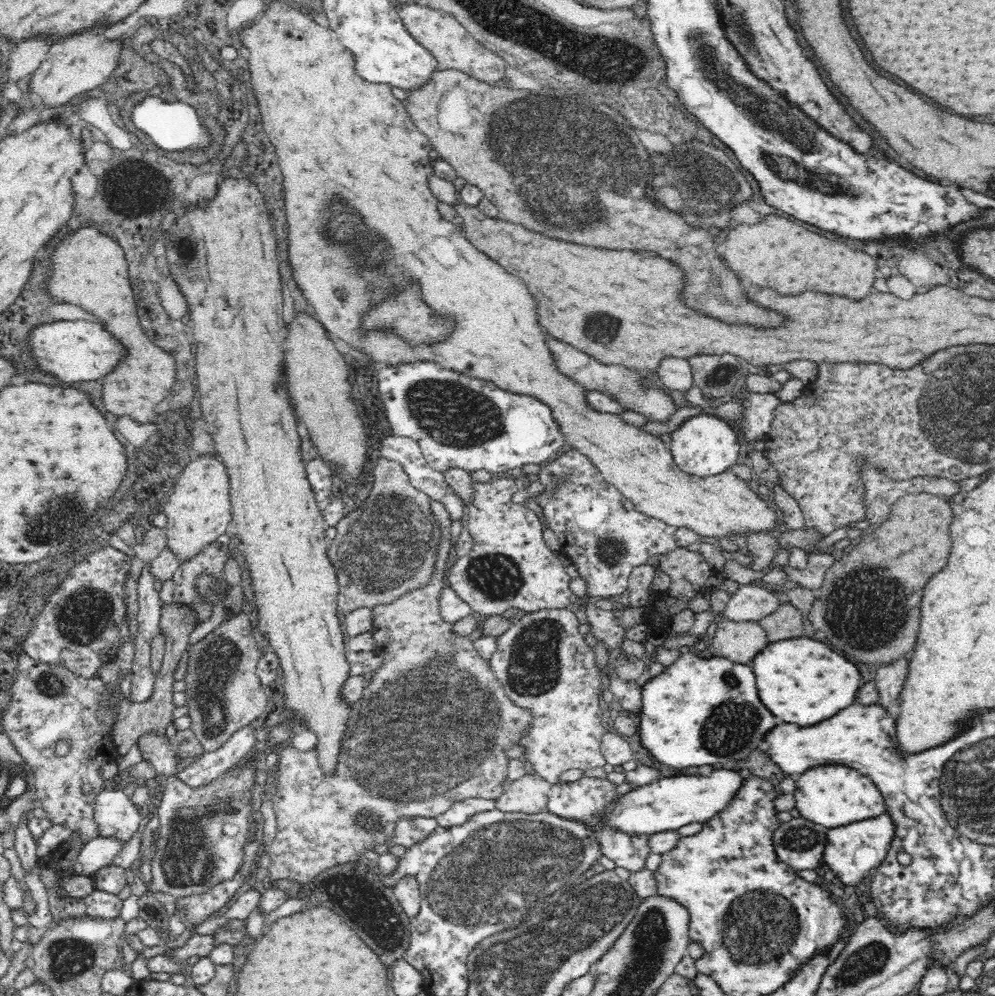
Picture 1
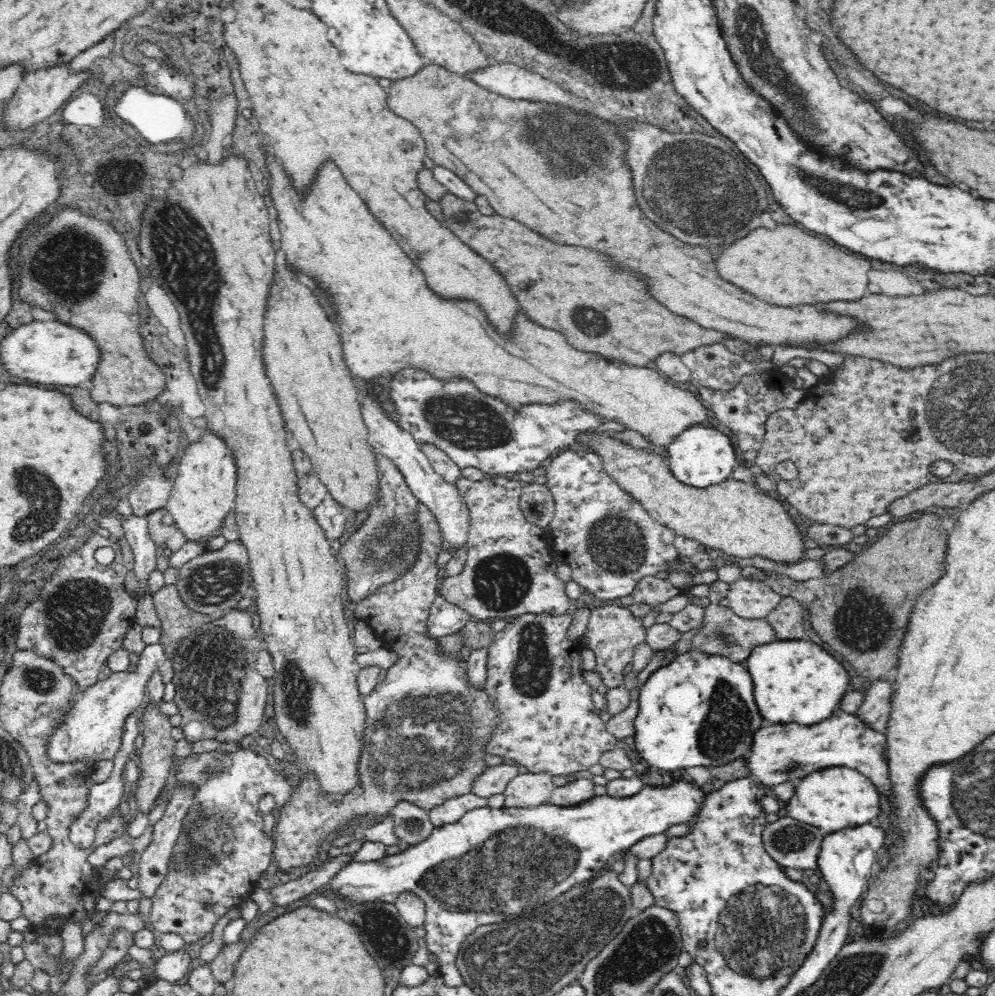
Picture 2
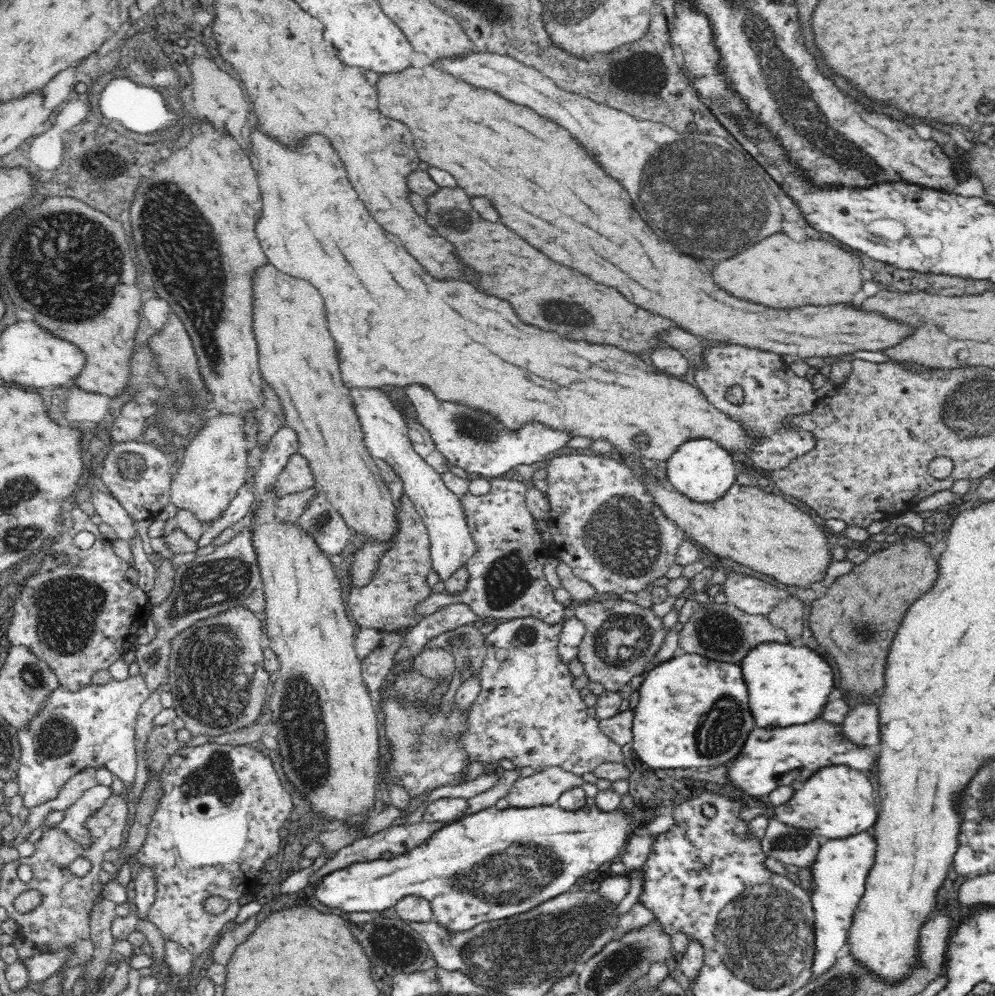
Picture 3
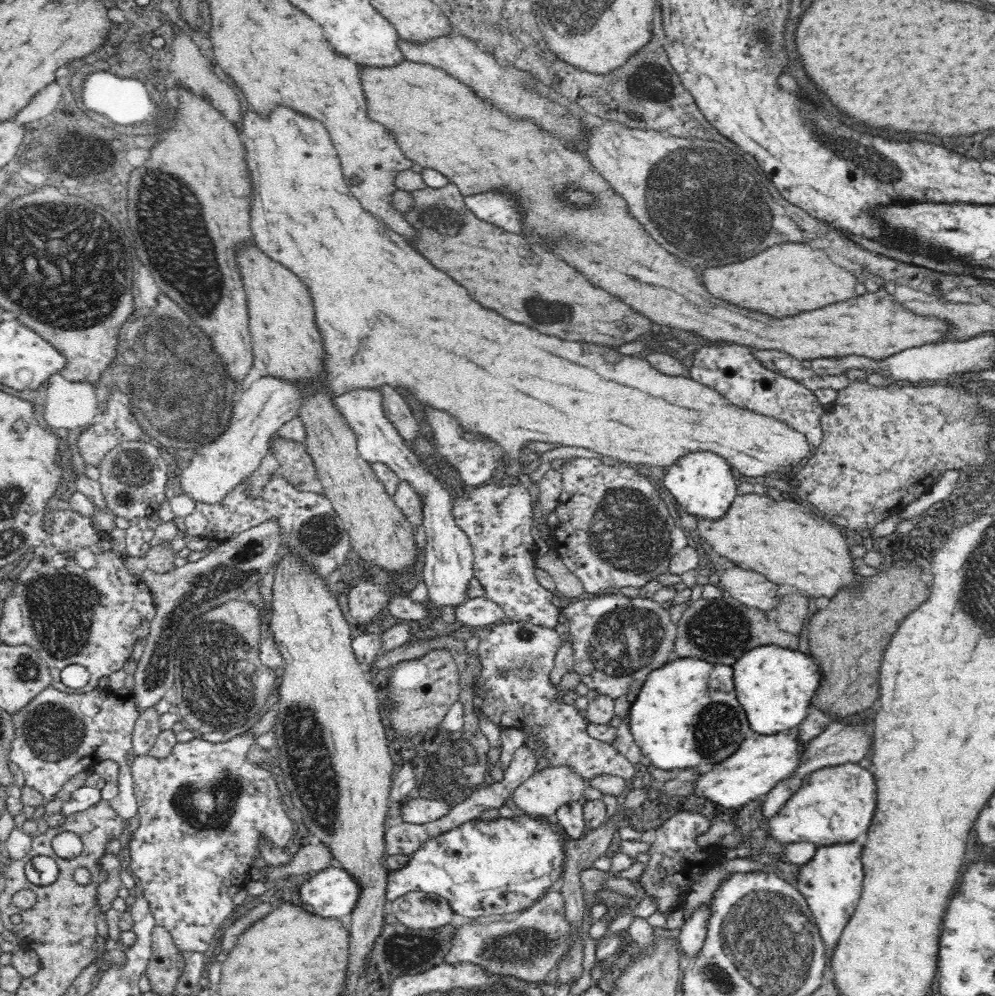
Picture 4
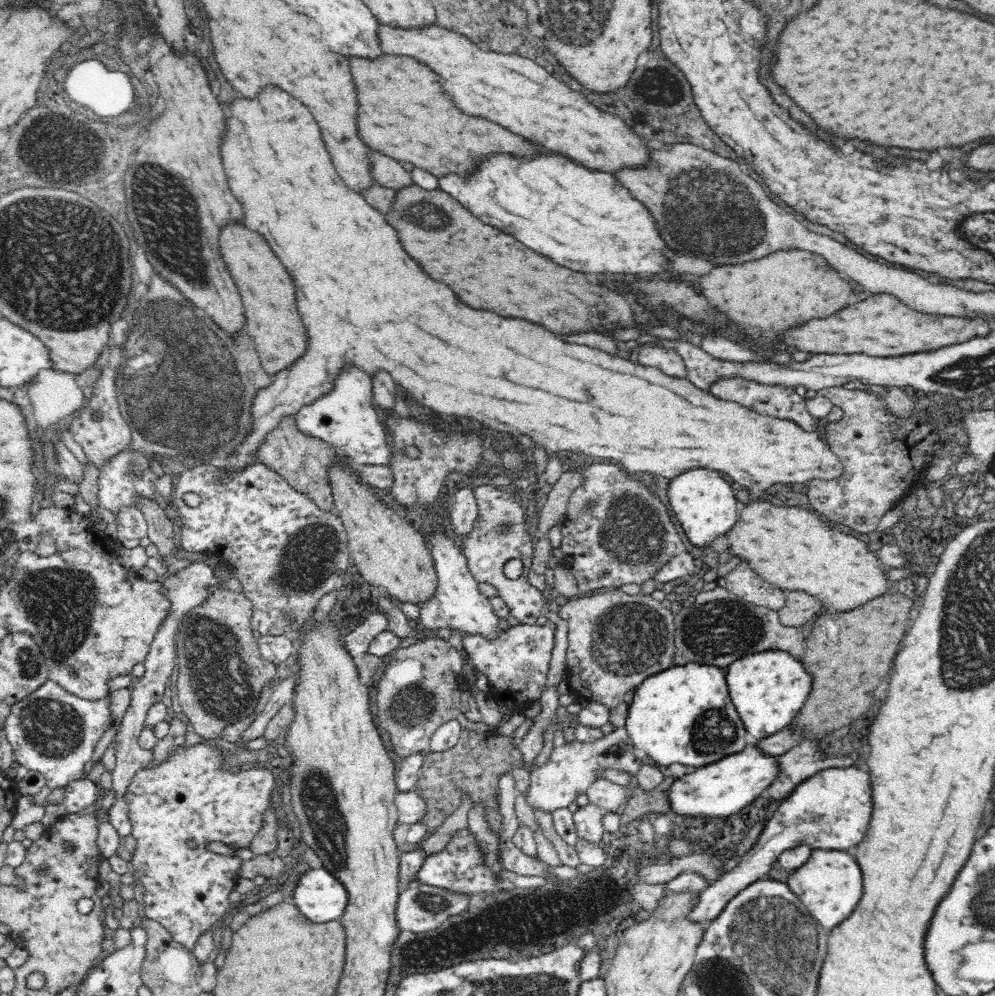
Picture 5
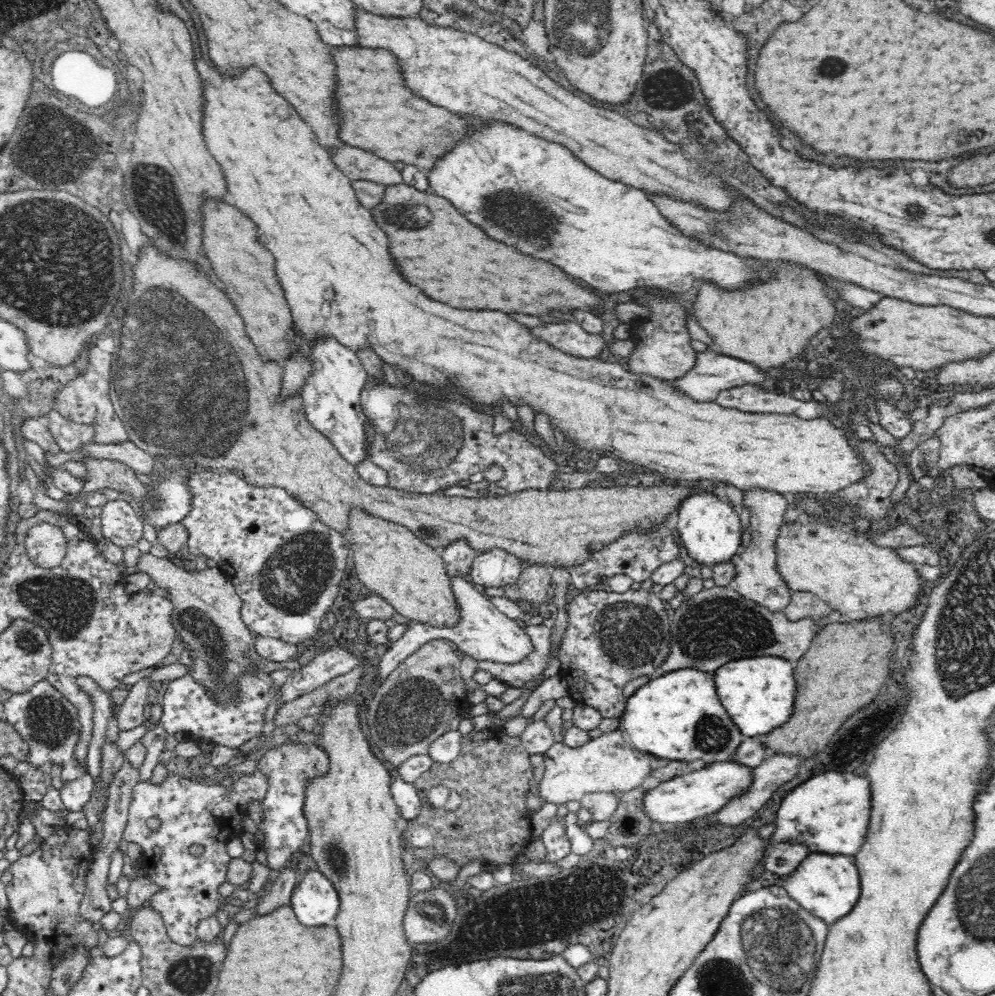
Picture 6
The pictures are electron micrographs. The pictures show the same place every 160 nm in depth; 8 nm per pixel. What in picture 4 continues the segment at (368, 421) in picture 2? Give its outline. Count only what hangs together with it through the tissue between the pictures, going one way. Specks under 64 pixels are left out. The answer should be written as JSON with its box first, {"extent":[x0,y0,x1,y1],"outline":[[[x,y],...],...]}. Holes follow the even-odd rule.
{"extent":[335,390,474,608],"outline":[[[360,390],[346,392],[335,397],[341,414],[354,429],[360,454],[369,463],[384,463],[400,478],[400,481],[412,487],[412,491],[421,500],[422,520],[427,536],[424,556],[420,564],[420,578],[425,582],[429,604],[435,608],[446,605],[454,608],[466,599],[465,588],[473,577],[474,547],[467,532],[456,522],[452,498],[442,486],[429,463],[416,455],[410,444],[396,429],[396,426],[384,413],[383,400],[379,390]]]}

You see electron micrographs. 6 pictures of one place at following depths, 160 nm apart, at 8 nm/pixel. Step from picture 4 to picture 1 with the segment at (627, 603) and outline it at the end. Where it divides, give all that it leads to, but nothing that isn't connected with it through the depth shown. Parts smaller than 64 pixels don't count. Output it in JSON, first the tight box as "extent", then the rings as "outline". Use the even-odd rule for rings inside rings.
{"extent":[582,601,626,650],"outline":[[[588,601],[582,608],[582,619],[590,625],[594,637],[605,643],[607,650],[623,646],[626,640],[626,629],[618,621],[615,611],[606,611]]]}

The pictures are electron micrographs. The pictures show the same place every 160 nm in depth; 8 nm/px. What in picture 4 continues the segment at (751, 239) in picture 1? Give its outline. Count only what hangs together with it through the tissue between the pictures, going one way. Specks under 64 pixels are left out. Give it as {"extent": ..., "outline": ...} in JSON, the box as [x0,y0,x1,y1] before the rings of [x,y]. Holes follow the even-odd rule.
{"extent":[704,243,858,316],"outline":[[[776,243],[746,260],[728,264],[728,266],[708,268],[704,270],[704,284],[716,298],[740,305],[742,308],[768,312],[770,316],[790,316],[796,312],[826,307],[826,304],[834,304],[836,300],[856,298],[858,280],[851,271],[851,266],[835,256],[834,252],[830,251],[830,254],[826,254],[822,249],[816,250],[804,244],[806,243]]]}

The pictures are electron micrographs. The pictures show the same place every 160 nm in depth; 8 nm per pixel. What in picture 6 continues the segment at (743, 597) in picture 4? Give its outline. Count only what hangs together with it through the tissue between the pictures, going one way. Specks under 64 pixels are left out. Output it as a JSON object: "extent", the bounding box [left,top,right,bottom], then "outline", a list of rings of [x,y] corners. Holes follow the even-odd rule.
{"extent":[727,492,792,611],"outline":[[[748,492],[744,496],[743,504],[752,509],[750,544],[732,556],[736,575],[727,586],[738,595],[757,602],[770,611],[782,611],[791,599],[792,590],[777,575],[777,555],[773,551],[773,542],[777,538],[778,526],[782,524],[782,514],[788,507],[787,500],[776,492]]]}

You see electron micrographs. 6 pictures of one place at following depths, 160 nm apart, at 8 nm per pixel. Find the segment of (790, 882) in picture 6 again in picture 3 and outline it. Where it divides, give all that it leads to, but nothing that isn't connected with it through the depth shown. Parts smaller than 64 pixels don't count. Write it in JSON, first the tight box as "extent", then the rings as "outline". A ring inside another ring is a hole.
{"extent":[810,830,876,977],"outline":[[[870,830],[838,840],[828,840],[822,844],[817,860],[811,867],[814,890],[810,896],[815,916],[813,932],[815,948],[810,968],[811,977],[822,977],[836,964],[837,958],[846,949],[852,916],[864,895],[866,878],[874,866],[874,854],[876,854],[876,840]]]}

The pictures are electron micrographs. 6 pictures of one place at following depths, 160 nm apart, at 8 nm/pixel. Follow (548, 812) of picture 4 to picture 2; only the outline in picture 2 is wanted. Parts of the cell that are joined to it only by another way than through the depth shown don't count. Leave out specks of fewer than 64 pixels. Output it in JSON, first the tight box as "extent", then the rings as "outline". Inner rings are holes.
{"extent":[504,773,552,808],"outline":[[[548,773],[519,774],[508,781],[504,796],[504,808],[532,808],[549,804],[552,798],[552,775]]]}

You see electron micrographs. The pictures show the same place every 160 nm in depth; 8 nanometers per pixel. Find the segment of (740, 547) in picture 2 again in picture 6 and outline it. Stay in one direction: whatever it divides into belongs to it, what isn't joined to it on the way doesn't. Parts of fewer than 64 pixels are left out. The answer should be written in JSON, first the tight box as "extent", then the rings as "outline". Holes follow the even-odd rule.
{"extent":[773,520,920,620],"outline":[[[814,520],[786,522],[779,528],[773,551],[777,555],[777,575],[792,592],[812,592],[824,599],[832,611],[838,610],[852,620],[888,610],[908,610],[920,588],[916,570],[904,564],[892,548],[878,546],[853,529],[826,526]]]}

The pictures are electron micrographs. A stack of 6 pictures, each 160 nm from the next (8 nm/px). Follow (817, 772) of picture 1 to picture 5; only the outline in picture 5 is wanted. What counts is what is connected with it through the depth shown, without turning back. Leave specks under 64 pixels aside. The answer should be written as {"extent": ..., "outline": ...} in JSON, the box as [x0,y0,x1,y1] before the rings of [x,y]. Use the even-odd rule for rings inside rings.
{"extent":[685,766,872,926],"outline":[[[856,766],[848,768],[828,768],[806,782],[802,782],[796,790],[781,802],[772,807],[766,827],[756,842],[756,845],[744,856],[738,865],[728,871],[713,886],[704,888],[696,896],[696,902],[689,908],[685,919],[690,924],[706,926],[725,908],[741,889],[746,888],[752,881],[758,880],[760,875],[766,874],[771,865],[782,852],[800,846],[798,842],[810,844],[813,849],[840,848],[848,850],[862,842],[868,822],[872,816],[872,788],[870,788],[870,774]]]}

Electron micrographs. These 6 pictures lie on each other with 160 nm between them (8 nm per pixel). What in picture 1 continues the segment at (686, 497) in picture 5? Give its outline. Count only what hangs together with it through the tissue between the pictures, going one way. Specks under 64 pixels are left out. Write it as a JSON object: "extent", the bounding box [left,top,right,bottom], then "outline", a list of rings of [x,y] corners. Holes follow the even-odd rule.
{"extent":[669,412,740,476],"outline":[[[702,412],[670,433],[672,440],[669,449],[682,471],[696,476],[710,476],[736,466],[740,454],[740,442],[736,434],[737,429],[734,430],[732,424],[727,421],[722,417]]]}

